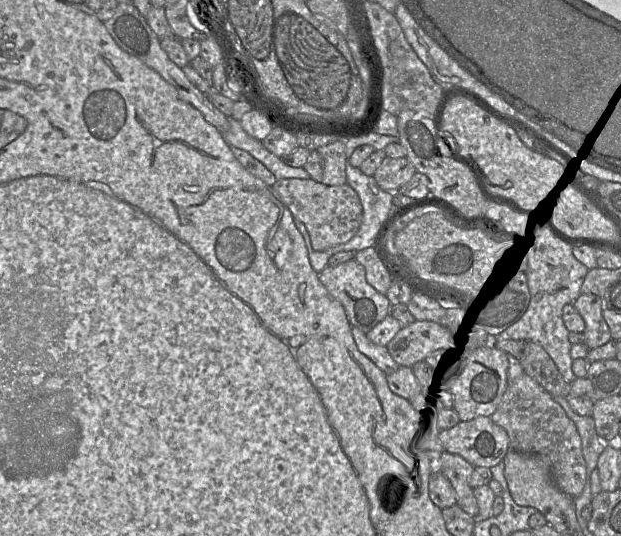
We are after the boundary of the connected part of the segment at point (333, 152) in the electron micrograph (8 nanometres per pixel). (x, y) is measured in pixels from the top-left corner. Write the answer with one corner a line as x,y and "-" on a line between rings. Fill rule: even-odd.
336,141
311,151
303,168
311,179
328,186
337,186
347,183
346,163
345,144

